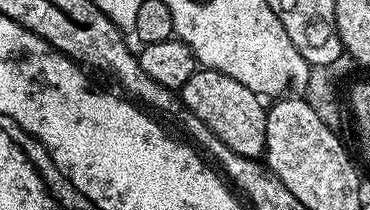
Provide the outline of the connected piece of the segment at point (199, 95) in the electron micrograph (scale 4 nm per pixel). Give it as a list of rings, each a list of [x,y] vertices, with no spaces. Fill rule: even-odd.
[[[201,67],[192,75],[190,82],[186,82],[186,86],[178,89],[178,100],[187,111],[202,118],[202,122],[206,122],[206,126],[210,126],[210,130],[214,130],[214,134],[218,134],[218,138],[234,150],[234,154],[242,154],[251,160],[265,155],[268,114],[265,105],[260,105],[261,97],[242,82],[213,68]]]

